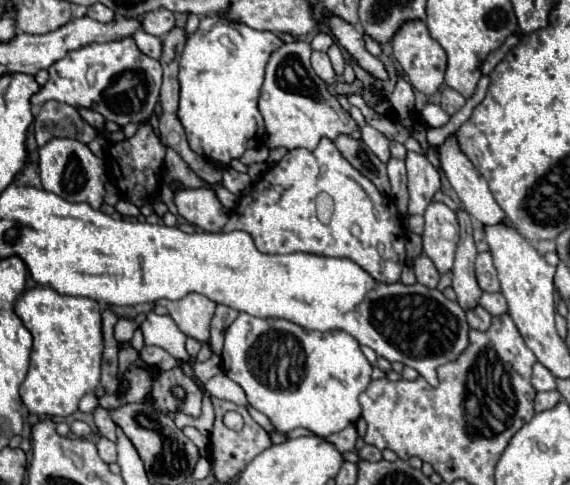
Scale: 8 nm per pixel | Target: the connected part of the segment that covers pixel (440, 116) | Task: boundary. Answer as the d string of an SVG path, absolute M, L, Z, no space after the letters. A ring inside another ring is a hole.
M426 104L416 120L426 126L444 126L450 120L450 116L438 104Z

